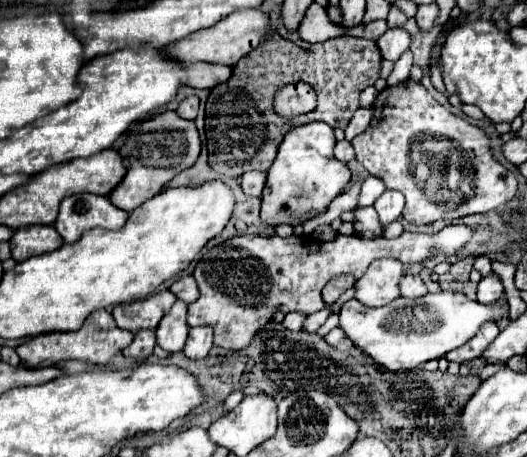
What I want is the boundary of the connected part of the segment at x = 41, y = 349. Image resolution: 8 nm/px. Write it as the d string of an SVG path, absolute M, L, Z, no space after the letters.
M106 309L94 311L92 315L88 315L88 319L84 321L84 325L78 331L72 333L46 333L46 335L38 335L28 339L26 343L16 347L18 357L22 359L22 363L26 367L40 367L44 365L56 365L60 361L68 361L68 359L80 359L80 361L88 361L94 365L106 365L116 353L120 353L130 341L132 341L132 333L120 329L112 315Z

